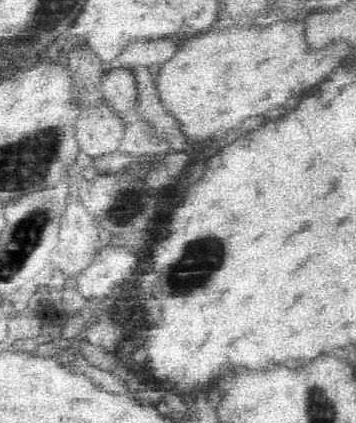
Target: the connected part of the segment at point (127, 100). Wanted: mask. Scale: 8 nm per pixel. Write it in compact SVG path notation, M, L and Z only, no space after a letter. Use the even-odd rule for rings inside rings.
M115 69L101 75L99 89L113 110L131 116L137 108L136 87L138 84L130 69Z

